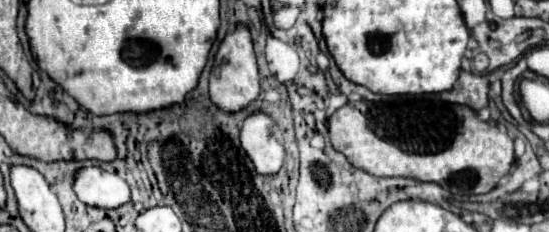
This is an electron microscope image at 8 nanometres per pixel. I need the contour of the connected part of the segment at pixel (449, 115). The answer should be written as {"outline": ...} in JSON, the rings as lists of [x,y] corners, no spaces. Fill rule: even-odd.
{"outline":[[[399,95],[379,103],[357,101],[337,109],[327,121],[327,137],[349,163],[375,177],[413,177],[417,181],[433,181],[457,195],[489,193],[513,165],[513,141],[493,123],[481,121],[477,113],[465,105],[433,101],[429,95]]]}

